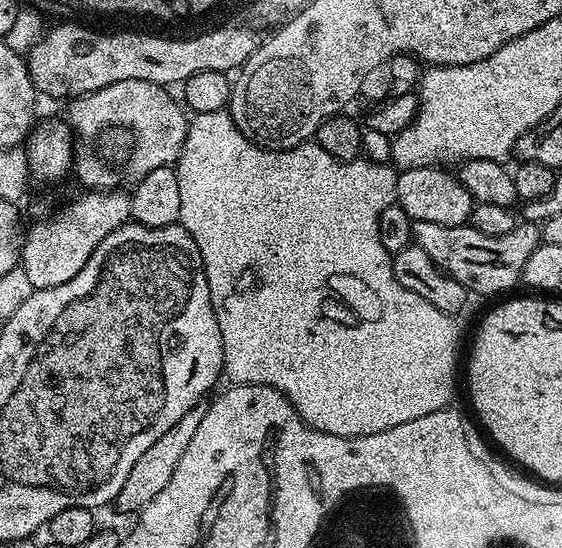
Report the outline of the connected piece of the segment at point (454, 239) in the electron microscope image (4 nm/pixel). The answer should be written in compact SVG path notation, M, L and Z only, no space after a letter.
M418 221L412 225L412 242L418 249L424 250L454 281L458 281L473 296L500 295L508 291L517 282L521 282L524 266L535 253L542 240L540 227L527 221L517 222L510 233L502 237L490 237L490 233L478 233L470 225L438 225L431 221Z

